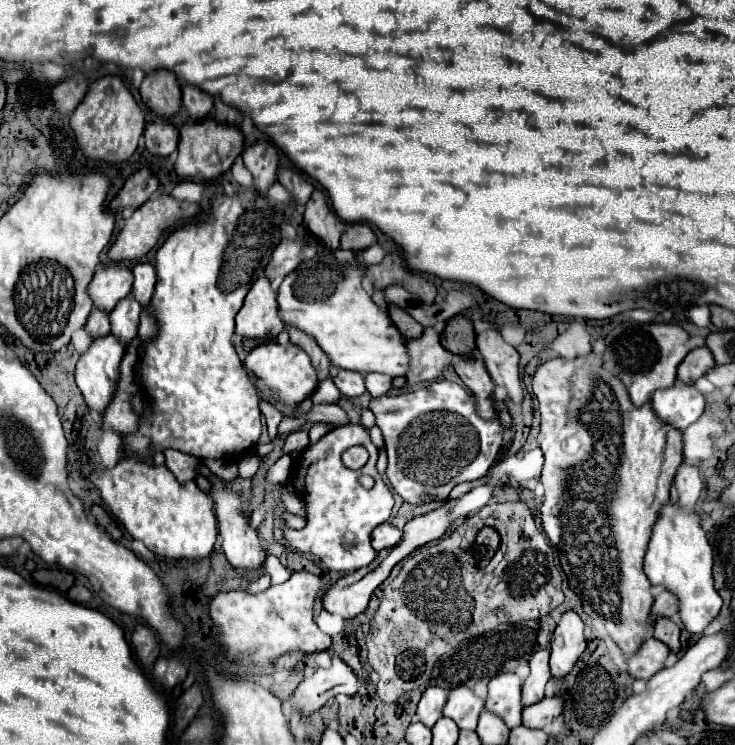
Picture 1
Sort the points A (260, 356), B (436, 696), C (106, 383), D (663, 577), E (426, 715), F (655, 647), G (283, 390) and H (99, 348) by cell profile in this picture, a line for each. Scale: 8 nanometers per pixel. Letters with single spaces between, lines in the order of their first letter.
A G
B E
C H
D
F

